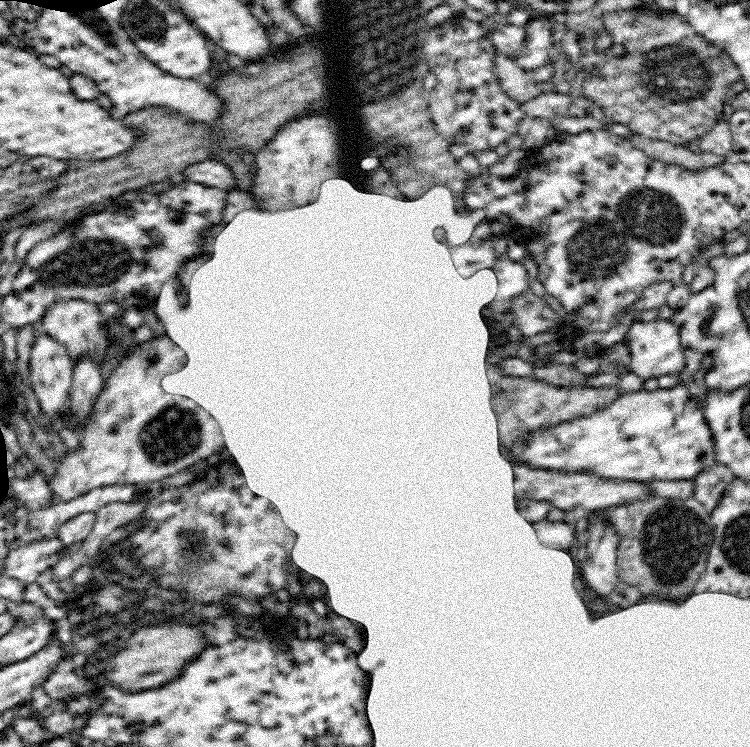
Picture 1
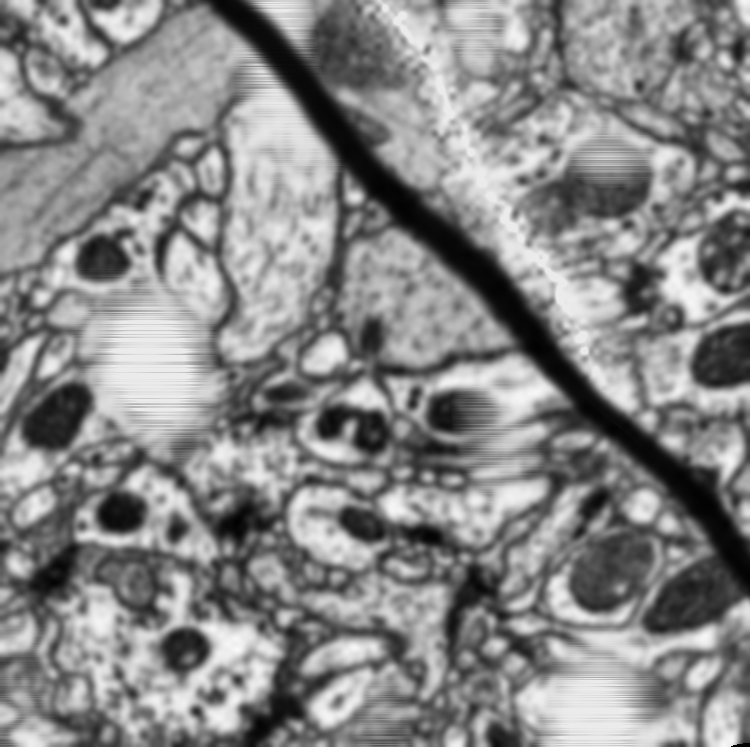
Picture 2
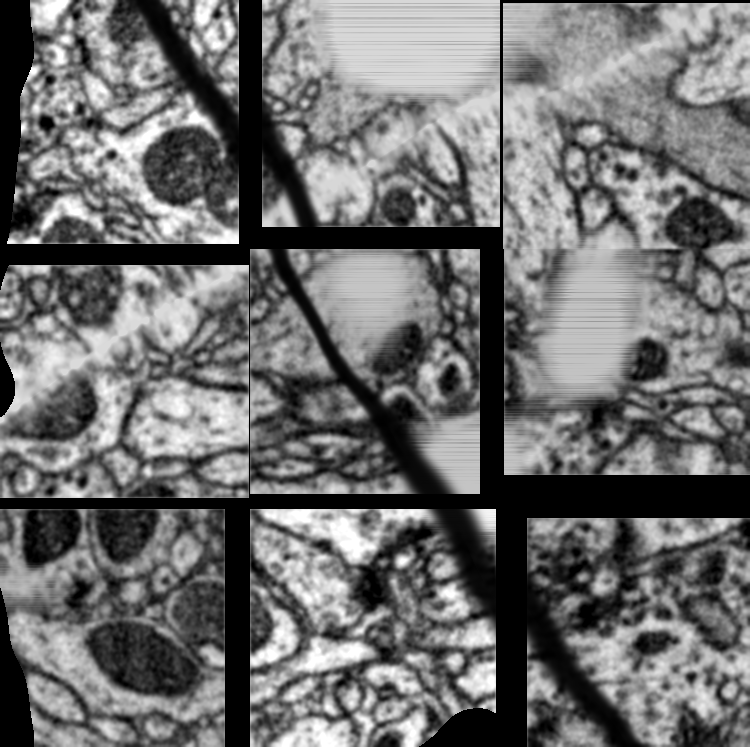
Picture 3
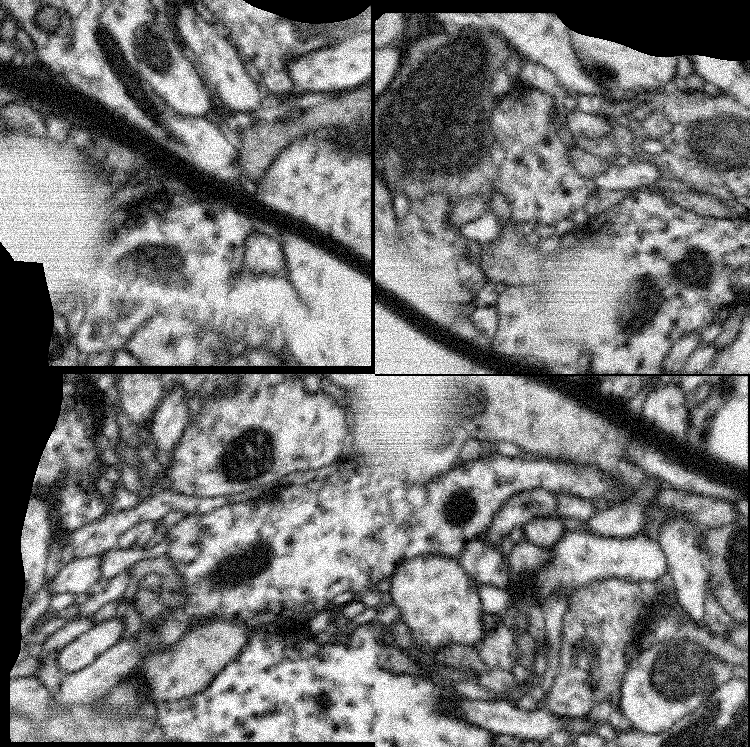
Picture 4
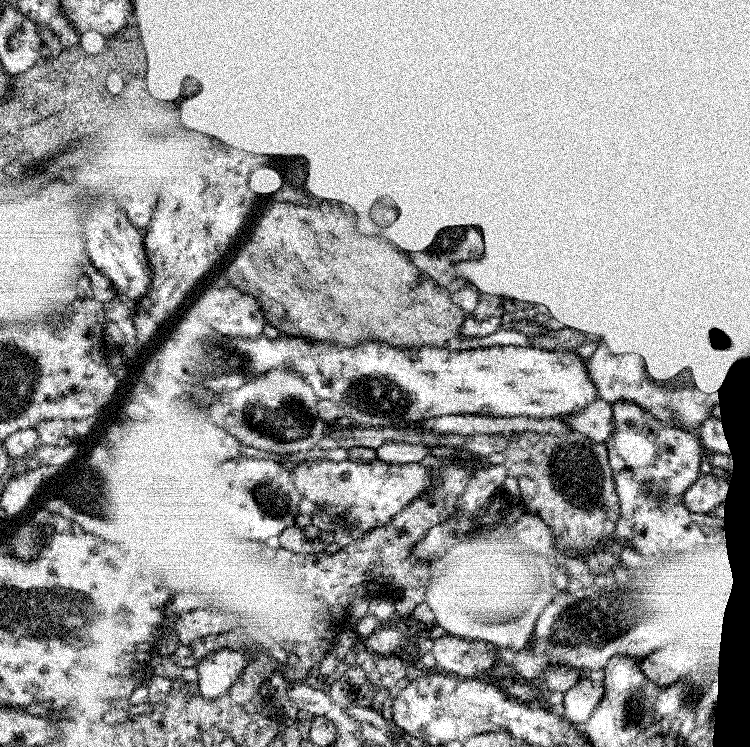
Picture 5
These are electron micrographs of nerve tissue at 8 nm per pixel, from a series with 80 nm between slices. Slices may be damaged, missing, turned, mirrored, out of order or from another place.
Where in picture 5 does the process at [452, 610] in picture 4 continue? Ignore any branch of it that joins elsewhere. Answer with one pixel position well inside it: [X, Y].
[252, 499]

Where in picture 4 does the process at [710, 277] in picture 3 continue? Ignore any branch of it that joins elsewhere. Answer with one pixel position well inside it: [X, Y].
[168, 422]

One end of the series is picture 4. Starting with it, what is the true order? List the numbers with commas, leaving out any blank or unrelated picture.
4, 1, 3, 2, 5

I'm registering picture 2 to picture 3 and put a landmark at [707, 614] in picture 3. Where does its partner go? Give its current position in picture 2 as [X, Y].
[141, 627]

